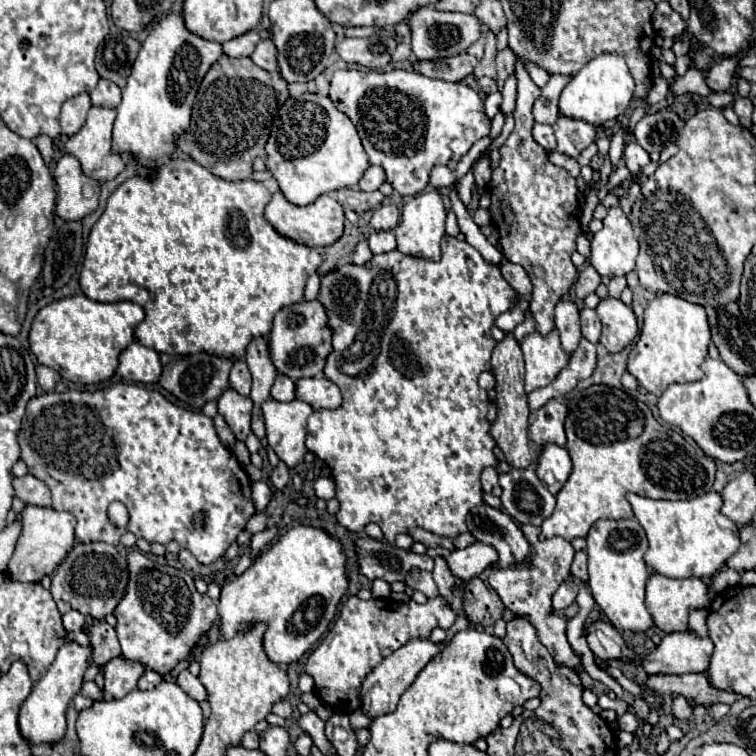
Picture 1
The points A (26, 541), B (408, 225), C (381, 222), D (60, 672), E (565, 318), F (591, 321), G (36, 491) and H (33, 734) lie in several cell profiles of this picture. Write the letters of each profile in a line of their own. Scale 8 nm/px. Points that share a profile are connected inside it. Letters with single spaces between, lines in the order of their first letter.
A
B
C
D H
E
F
G

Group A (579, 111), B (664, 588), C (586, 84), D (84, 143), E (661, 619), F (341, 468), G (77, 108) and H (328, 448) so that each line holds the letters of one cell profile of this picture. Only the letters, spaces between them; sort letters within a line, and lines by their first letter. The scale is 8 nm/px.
A C
B E
D
F H
G

